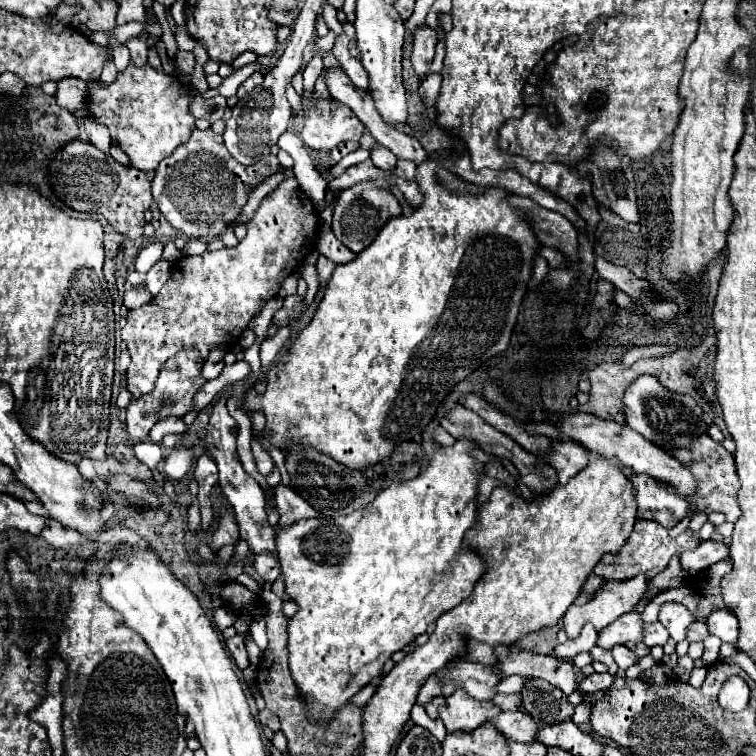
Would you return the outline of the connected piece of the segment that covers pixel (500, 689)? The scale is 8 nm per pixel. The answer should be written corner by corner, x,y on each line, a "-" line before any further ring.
511,676
511,678
503,678
497,686
497,694
519,694
523,688
523,678
519,676

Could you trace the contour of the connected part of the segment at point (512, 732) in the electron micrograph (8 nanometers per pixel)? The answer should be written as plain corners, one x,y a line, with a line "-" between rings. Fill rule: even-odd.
519,710
515,712
501,712
499,716
495,716
493,720
489,720
499,732
503,732
507,738
517,740
517,742
533,742
535,734
537,734
537,720
521,714

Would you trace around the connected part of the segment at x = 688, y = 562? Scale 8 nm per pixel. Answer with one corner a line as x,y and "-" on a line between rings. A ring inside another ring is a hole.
701,542
699,548
689,550
685,554
681,554
680,564
686,572
691,575
700,573
709,568
711,564
723,560
725,556
729,556
729,544
727,542

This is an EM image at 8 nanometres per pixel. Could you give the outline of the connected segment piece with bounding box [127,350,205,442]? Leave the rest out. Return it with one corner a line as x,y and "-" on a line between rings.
187,350
187,352
179,352
175,354
173,358
169,358
163,368
161,368
161,374
155,382
155,388
153,392
141,396
141,398
131,398
129,406
127,406
127,432
131,436
133,442
143,442
147,440
149,436
149,430
161,420
161,418
167,418
167,416
185,416
191,406
193,406
193,396
195,392
205,384
203,376
201,376
201,360
199,360
199,354
195,350

